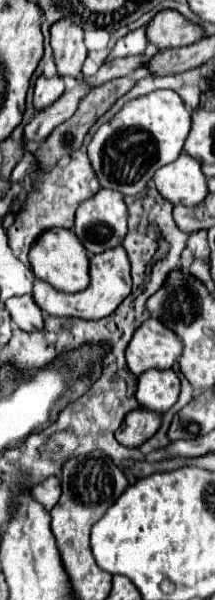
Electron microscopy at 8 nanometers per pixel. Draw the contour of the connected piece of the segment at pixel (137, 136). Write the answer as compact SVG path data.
M155 91L129 101L109 123L105 123L91 139L87 151L93 171L101 187L115 189L123 195L141 193L153 173L175 161L191 131L191 113L185 109L175 91Z

